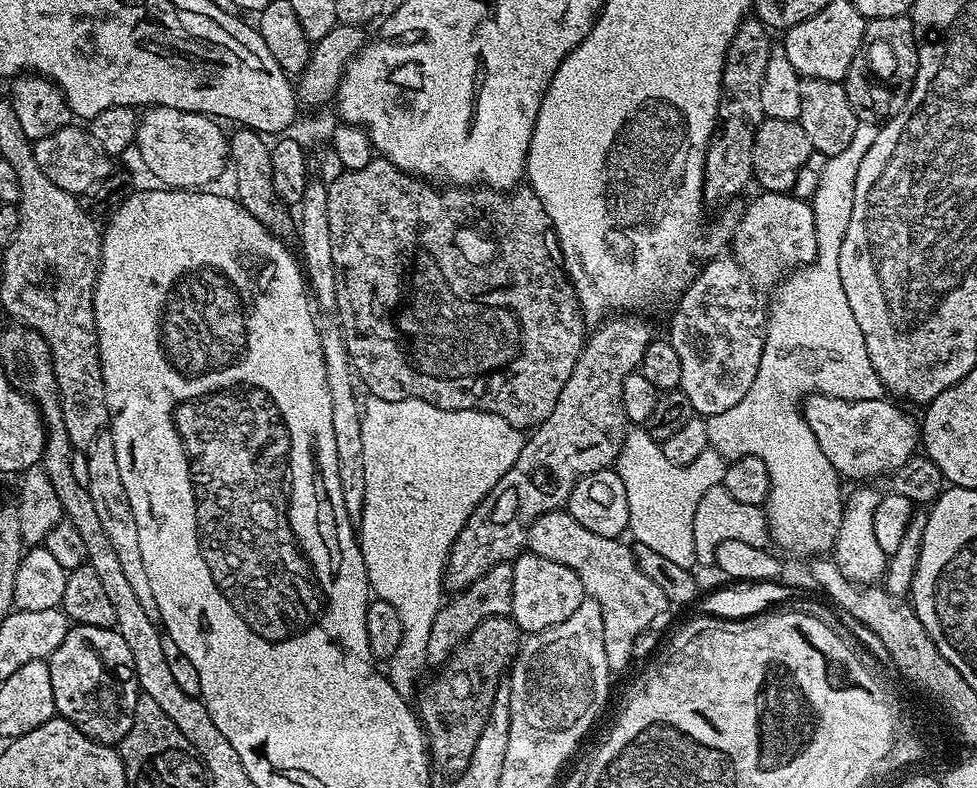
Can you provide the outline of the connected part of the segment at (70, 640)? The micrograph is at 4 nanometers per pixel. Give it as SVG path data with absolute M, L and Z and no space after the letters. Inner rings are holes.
M72 624L66 638L62 638L62 646L54 650L46 663L50 670L50 687L54 690L54 706L61 717L71 717L75 708L88 708L93 704L96 708L108 708L104 716L112 720L116 716L112 709L116 700L121 700L128 710L136 704L138 685L134 657L115 628Z

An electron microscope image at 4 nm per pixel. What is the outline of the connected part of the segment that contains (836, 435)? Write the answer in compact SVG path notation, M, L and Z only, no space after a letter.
M812 394L803 401L802 415L822 454L830 458L830 464L841 477L854 482L872 482L875 476L887 477L917 455L922 432L899 408L899 403L883 400L843 400L833 396Z

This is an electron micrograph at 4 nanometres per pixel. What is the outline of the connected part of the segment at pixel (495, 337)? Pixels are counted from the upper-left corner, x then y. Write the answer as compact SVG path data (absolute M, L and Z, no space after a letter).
M374 158L370 166L362 166L362 170L341 171L339 175L327 181L326 194L330 255L334 257L336 271L335 315L344 332L355 375L363 387L364 384L368 387L367 395L390 402L421 400L450 411L486 411L500 415L518 429L535 429L554 410L558 394L562 394L562 386L566 386L586 339L586 317L580 310L576 287L568 279L568 269L560 253L560 239L552 228L550 214L546 214L535 192L528 186L508 191L483 186L448 186L440 193L435 183L411 176L383 158Z

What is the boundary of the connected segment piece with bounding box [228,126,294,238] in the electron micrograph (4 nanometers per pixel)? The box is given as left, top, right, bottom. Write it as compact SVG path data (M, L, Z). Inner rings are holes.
M243 126L235 129L236 133L228 136L228 150L230 153L230 172L236 175L235 199L239 200L247 212L254 214L262 226L266 226L275 236L288 238L294 232L294 216L290 213L289 205L278 198L274 190L274 182L270 178L270 154L272 149L269 141L261 133L253 132L251 128Z

